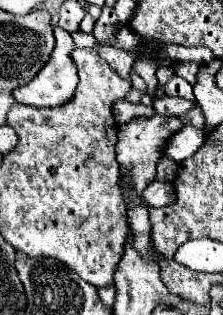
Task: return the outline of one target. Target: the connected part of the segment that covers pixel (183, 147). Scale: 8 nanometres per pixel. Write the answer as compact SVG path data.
M183 125L175 135L169 137L169 141L165 143L163 157L169 157L173 161L183 161L187 157L191 157L203 143L205 139L205 131L197 129L193 125Z

